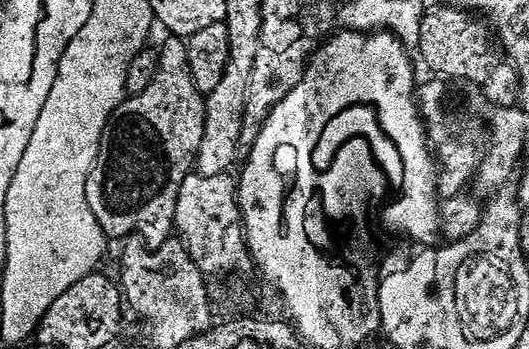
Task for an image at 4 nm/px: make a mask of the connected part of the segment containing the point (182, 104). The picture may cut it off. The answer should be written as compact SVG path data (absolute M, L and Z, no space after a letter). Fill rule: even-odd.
M167 37L163 44L158 44L157 50L159 60L153 81L149 81L141 93L127 95L115 106L101 133L97 157L85 181L87 204L89 209L93 209L93 217L97 217L103 234L108 237L138 237L148 247L156 247L172 238L179 186L186 175L192 174L197 145L201 145L205 125L205 95L191 80L186 42L179 37Z

